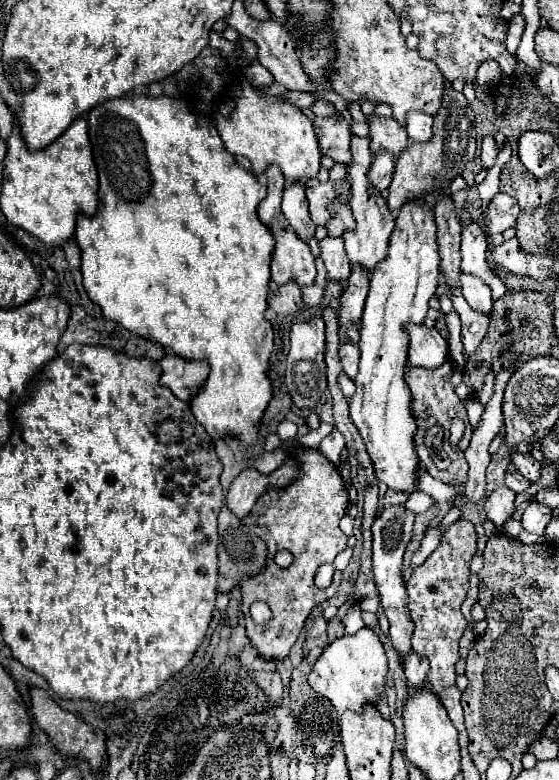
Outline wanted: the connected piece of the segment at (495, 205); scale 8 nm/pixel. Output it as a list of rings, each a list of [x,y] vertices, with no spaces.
[[[499,192],[495,198],[489,200],[483,212],[483,224],[487,234],[501,234],[503,230],[511,228],[513,222],[517,220],[517,214],[519,214],[519,206],[515,198]]]

